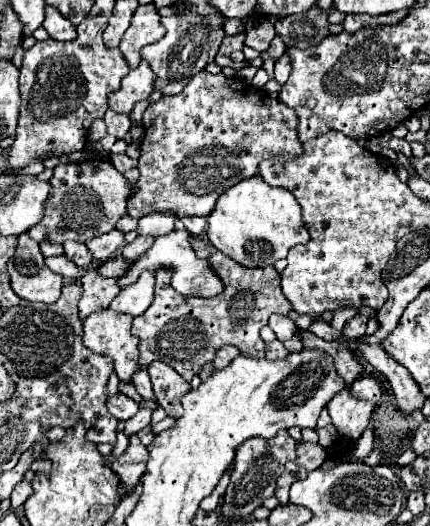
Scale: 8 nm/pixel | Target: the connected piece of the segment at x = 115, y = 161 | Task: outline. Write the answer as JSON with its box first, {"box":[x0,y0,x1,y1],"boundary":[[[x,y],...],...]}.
{"box":[110,153,136,173],"boundary":[[[110,153],[110,161],[112,161],[112,165],[114,165],[120,173],[124,173],[124,171],[136,167],[136,159],[130,159],[126,153],[122,153],[122,155],[118,155],[118,153]]]}

